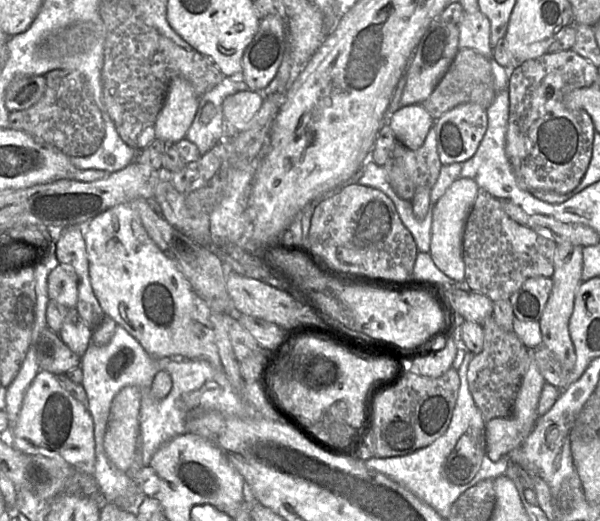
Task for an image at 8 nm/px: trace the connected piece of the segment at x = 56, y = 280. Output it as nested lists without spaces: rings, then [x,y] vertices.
[[[58,264],[48,276],[48,297],[67,308],[74,308],[78,298],[77,275],[68,264]]]

